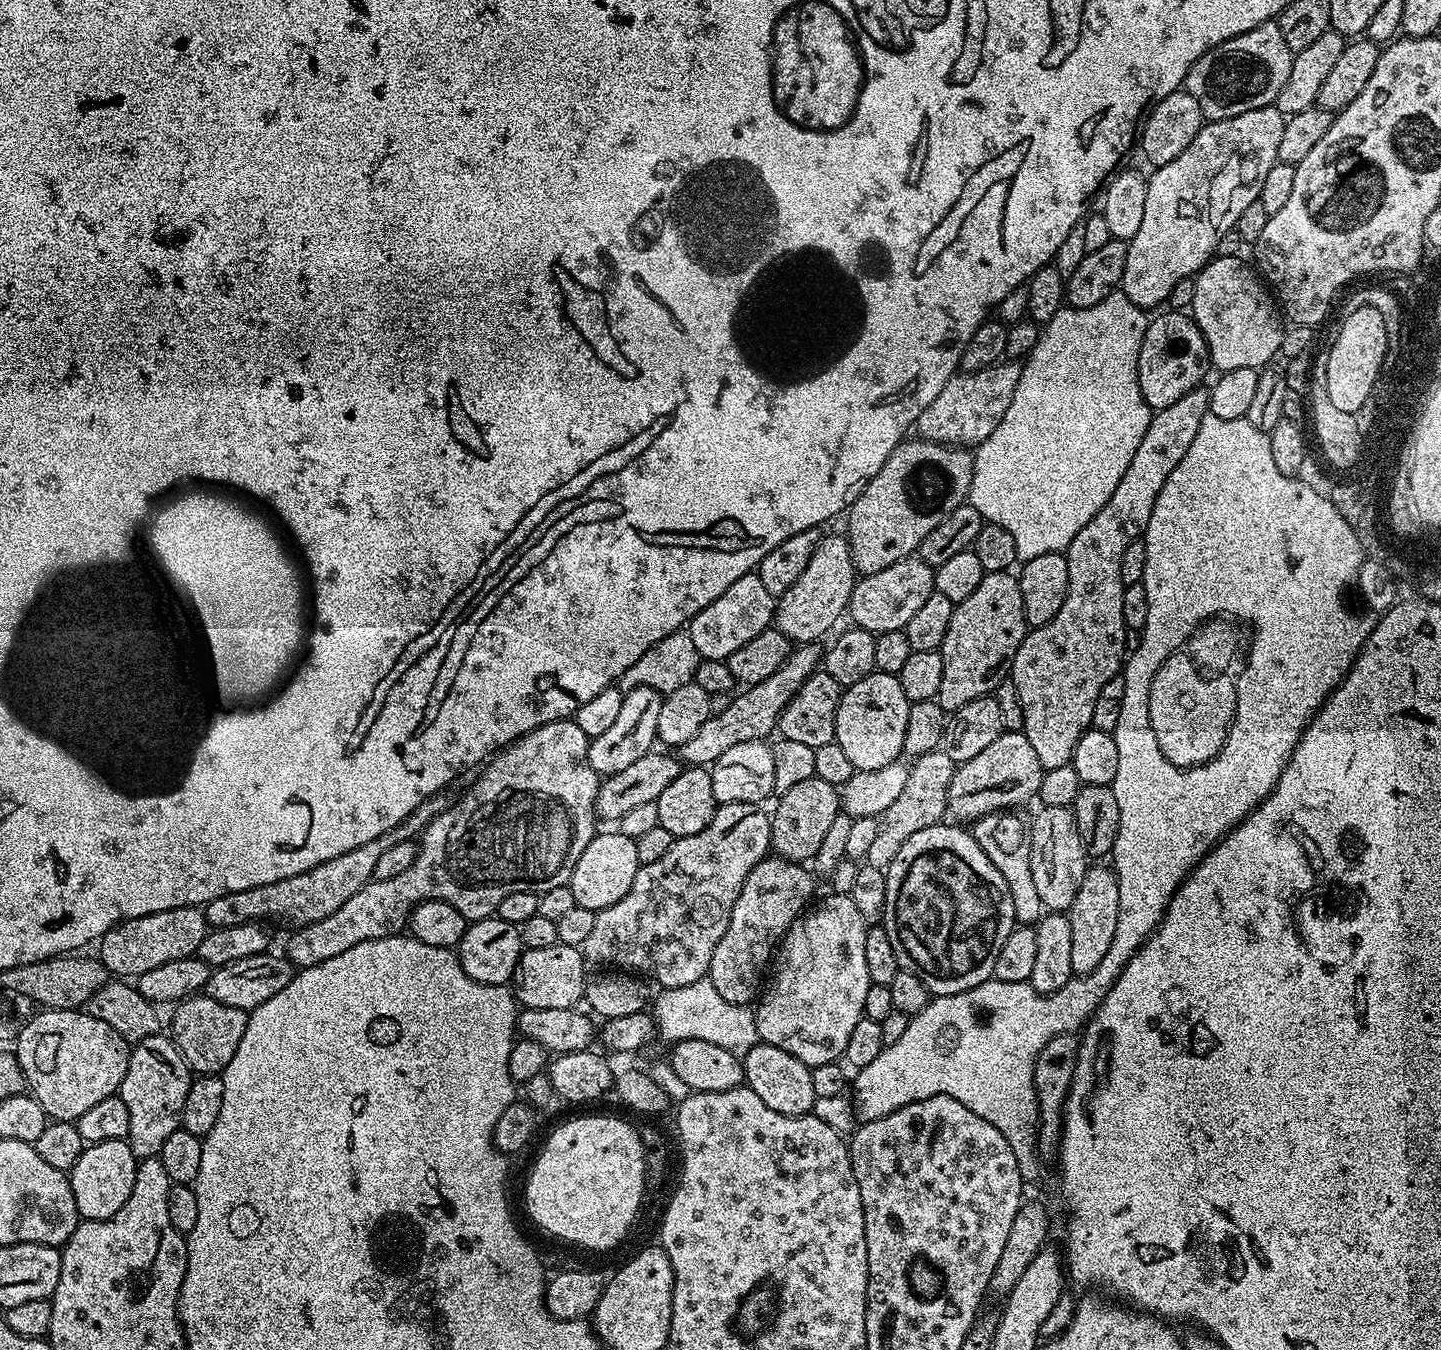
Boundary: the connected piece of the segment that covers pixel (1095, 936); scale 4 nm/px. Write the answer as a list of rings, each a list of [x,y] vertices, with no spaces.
[[[1108,866],[1089,867],[1082,878],[1082,886],[1078,886],[1078,894],[1074,894],[1074,902],[1066,909],[1066,915],[1070,922],[1070,966],[1073,973],[1092,972],[1094,966],[1098,966],[1098,962],[1102,962],[1102,957],[1106,955],[1106,950],[1114,939],[1114,929],[1118,926],[1118,882],[1115,871]]]

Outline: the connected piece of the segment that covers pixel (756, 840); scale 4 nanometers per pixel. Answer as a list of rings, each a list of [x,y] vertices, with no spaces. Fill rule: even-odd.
[[[759,803],[723,804],[716,809],[714,818],[698,834],[678,836],[662,858],[640,865],[634,874],[634,883],[626,895],[618,898],[614,906],[597,912],[592,933],[582,946],[585,961],[596,964],[617,964],[617,969],[627,970],[641,977],[653,976],[659,987],[690,986],[707,977],[714,946],[726,934],[734,902],[754,866],[769,855],[772,846],[772,817]]]

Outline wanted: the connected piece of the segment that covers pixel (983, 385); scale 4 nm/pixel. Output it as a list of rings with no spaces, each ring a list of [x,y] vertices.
[[[1001,362],[977,372],[960,372],[952,376],[950,382],[942,386],[938,398],[934,398],[916,419],[914,428],[919,439],[949,446],[975,446],[990,438],[998,422],[1002,422],[1002,414],[1010,407],[1014,390],[1018,390],[1020,370],[1019,363]]]

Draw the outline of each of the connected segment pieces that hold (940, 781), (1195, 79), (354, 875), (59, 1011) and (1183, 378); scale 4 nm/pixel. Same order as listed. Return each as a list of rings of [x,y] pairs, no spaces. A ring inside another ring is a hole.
[[[942,750],[927,752],[911,761],[902,794],[898,794],[898,798],[890,805],[890,810],[886,810],[878,818],[878,838],[870,846],[867,864],[888,869],[890,862],[894,862],[894,854],[902,850],[903,844],[913,834],[918,834],[918,830],[926,830],[926,826],[934,826],[945,819],[948,812],[948,791],[955,773],[956,763],[952,761],[950,754]]]
[[[1268,20],[1202,54],[1202,58],[1190,66],[1183,87],[1195,98],[1198,106],[1202,106],[1205,121],[1234,118],[1246,114],[1246,110],[1275,105],[1278,90],[1282,90],[1286,78],[1290,78],[1293,55],[1290,46],[1286,46],[1286,38],[1282,38],[1279,23]]]
[[[447,795],[429,796],[422,806],[418,806],[401,824],[394,826],[386,834],[374,838],[374,842],[366,842],[366,846],[358,846],[346,854],[338,854],[338,858],[330,858],[302,874],[294,874],[294,878],[282,878],[282,882],[270,882],[266,886],[254,886],[254,890],[238,890],[234,894],[226,894],[222,898],[214,898],[209,904],[203,905],[204,917],[212,928],[268,922],[268,919],[281,920],[284,924],[299,926],[318,922],[322,918],[330,918],[334,910],[339,910],[362,890],[362,886],[371,884],[374,879],[374,866],[378,866],[378,858],[403,840],[416,840],[424,827],[448,807],[450,800]]]
[[[50,1008],[37,1011],[33,1020],[28,1020],[19,1029],[14,1040],[14,1051],[24,1071],[27,1091],[40,1103],[42,1110],[52,1120],[76,1121],[90,1106],[110,1098],[120,1091],[122,1078],[126,1078],[130,1045],[106,1022],[94,1018],[87,1010],[74,1008]]]
[[[1216,256],[1208,261],[1207,264],[1200,269],[1194,278],[1194,298],[1192,305],[1190,307],[1190,314],[1193,314],[1194,320],[1200,330],[1196,329],[1196,324],[1194,321],[1188,317],[1183,311],[1173,311],[1164,310],[1159,314],[1161,316],[1153,315],[1148,321],[1148,328],[1145,330],[1145,337],[1142,338],[1141,353],[1138,354],[1138,370],[1156,370],[1156,380],[1158,380],[1158,386],[1156,386],[1156,396],[1144,396],[1144,401],[1148,404],[1149,408],[1155,410],[1158,408],[1164,408],[1168,404],[1169,400],[1177,400],[1182,398],[1182,394],[1186,394],[1192,388],[1197,387],[1201,383],[1204,376],[1204,340],[1210,354],[1210,358],[1213,364],[1217,367],[1219,371],[1228,371],[1230,369],[1246,369],[1255,368],[1259,369],[1265,367],[1274,356],[1279,353],[1282,338],[1286,331],[1285,325],[1282,326],[1281,322],[1274,317],[1274,310],[1276,311],[1276,304],[1271,294],[1271,291],[1265,286],[1263,279],[1259,276],[1259,273],[1249,264],[1249,266],[1243,261],[1244,258],[1240,256]]]

